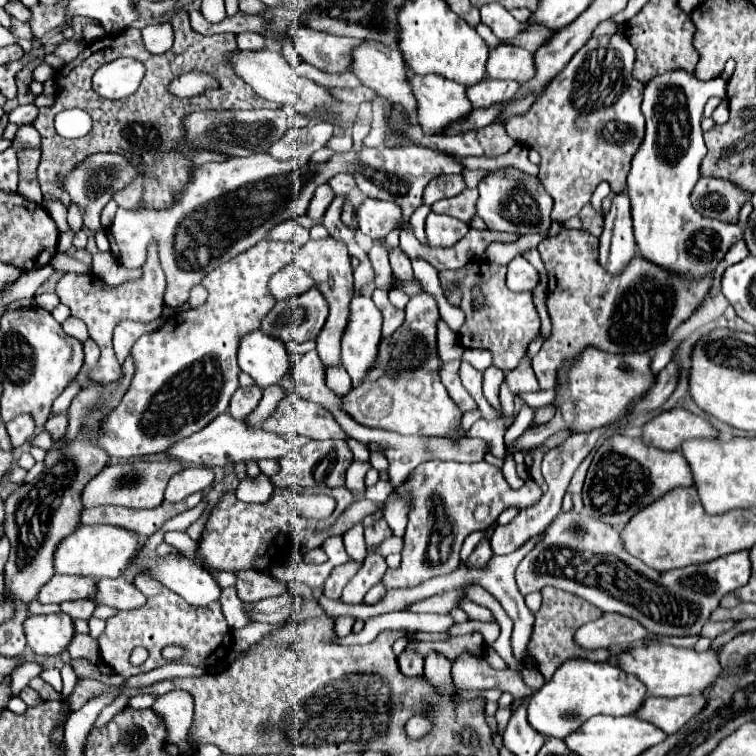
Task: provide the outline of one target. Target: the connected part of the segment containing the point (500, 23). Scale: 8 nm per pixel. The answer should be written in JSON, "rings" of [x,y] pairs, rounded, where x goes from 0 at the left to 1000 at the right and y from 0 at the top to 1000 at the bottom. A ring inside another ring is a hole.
{"rings":[[[646,4],[638,9],[638,30],[646,33],[656,49],[680,49],[683,41],[693,41],[696,33],[685,30],[661,4]]]}

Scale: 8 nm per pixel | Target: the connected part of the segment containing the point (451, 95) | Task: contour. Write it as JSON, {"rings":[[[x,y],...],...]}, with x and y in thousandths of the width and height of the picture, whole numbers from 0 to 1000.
{"rings":[[[542,99],[542,110],[548,118],[548,126],[553,131],[553,163],[561,171],[561,179],[582,179],[595,165],[616,157],[624,149],[624,136],[616,128],[614,112],[603,112],[601,107],[593,107],[582,99]]]}

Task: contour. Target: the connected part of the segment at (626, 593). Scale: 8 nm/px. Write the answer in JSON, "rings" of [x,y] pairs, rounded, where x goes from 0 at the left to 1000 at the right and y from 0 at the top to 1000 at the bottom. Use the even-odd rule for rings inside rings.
{"rings":[[[762,676],[738,679],[730,694],[725,694],[720,713],[706,721],[683,753],[683,771],[690,787],[714,782],[722,774],[741,776],[743,782],[762,784],[799,811],[820,811],[847,821],[857,837],[892,843],[923,840],[939,811],[952,800],[952,792],[987,774],[989,763],[989,729],[905,753],[865,755],[825,726],[817,700]]]}

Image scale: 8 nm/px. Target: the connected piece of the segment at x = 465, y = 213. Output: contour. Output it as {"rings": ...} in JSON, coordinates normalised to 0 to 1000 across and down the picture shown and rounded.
{"rings":[[[616,250],[616,253],[611,253],[608,258],[603,258],[598,263],[582,263],[582,266],[577,266],[571,271],[571,279],[606,287],[606,290],[611,290],[614,295],[622,298],[622,292],[630,284],[630,261],[632,261],[632,253],[627,253],[627,250],[619,253]]]}

